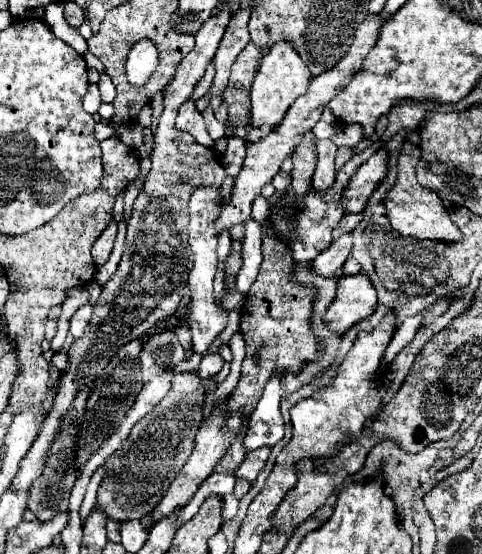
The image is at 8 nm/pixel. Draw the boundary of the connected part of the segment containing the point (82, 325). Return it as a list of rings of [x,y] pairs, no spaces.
[[[86,301],[70,319],[70,333],[74,337],[80,337],[88,325],[88,319],[90,319],[90,313],[92,313],[92,303]]]

